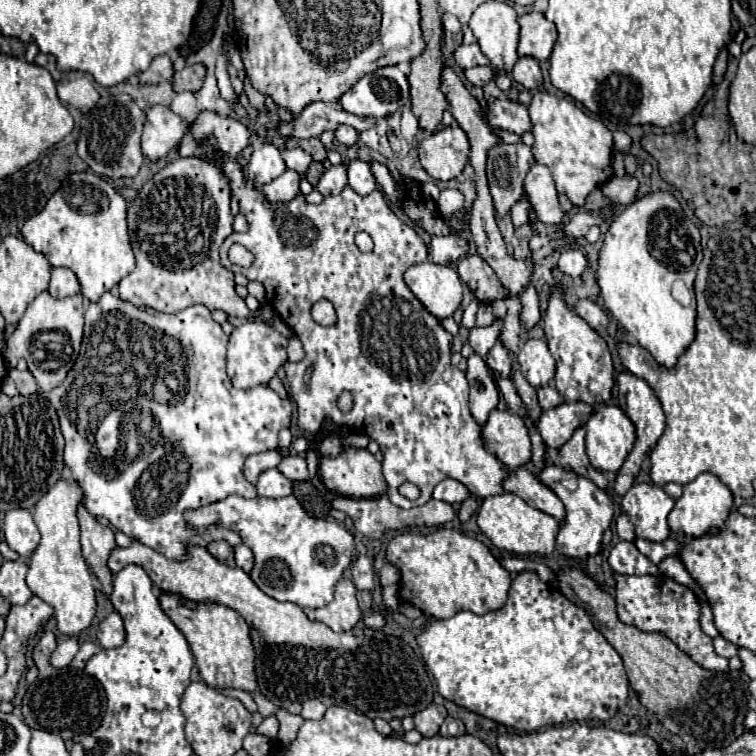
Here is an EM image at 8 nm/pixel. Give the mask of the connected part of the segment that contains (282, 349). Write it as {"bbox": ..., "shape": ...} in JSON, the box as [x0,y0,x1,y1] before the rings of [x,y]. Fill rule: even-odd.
{"bbox":[226,320,288,390],"shape":[[[248,320],[242,326],[234,328],[226,350],[226,372],[232,386],[240,390],[248,390],[260,384],[268,384],[272,376],[278,372],[278,368],[288,362],[286,346],[288,346],[288,340],[266,322]]]}

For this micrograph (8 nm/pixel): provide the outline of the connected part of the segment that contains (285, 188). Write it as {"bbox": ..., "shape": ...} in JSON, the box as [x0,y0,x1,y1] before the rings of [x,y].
{"bbox":[260,170,300,202],"shape":[[[286,170],[282,176],[274,178],[270,184],[264,184],[260,190],[268,202],[290,202],[300,194],[298,188],[300,174],[294,170]]]}

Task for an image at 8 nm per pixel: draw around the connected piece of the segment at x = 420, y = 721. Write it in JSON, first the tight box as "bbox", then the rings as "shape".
{"bbox":[414,704,446,736],"shape":[[[432,704],[424,712],[414,716],[414,724],[416,724],[416,730],[422,736],[436,736],[444,718],[446,718],[446,708],[438,706],[438,704]]]}

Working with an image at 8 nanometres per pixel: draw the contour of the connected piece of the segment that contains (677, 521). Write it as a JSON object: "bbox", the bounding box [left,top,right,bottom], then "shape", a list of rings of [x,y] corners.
{"bbox":[668,472,732,538],"shape":[[[702,472],[696,480],[684,486],[682,496],[676,500],[676,506],[668,514],[668,526],[686,538],[704,536],[704,532],[708,532],[710,528],[724,526],[724,522],[728,520],[730,508],[732,508],[732,492],[728,490],[728,486],[722,484],[718,476],[710,472]]]}

